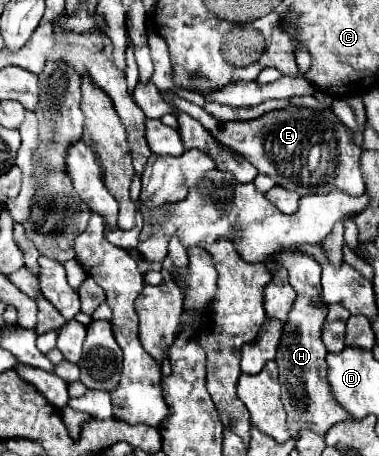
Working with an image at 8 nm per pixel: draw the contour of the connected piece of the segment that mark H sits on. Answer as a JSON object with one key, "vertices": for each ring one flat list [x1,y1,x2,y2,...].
{"vertices":[[285,250,277,254,279,262,289,270,289,282,297,292,295,304,289,312,289,320,283,324,281,344,277,348,277,366,279,366,279,382,281,382,281,400,287,410,287,426,293,440,297,440,297,432,311,430,321,436,333,424,351,420,349,412,345,412,327,384,327,364,325,364,325,346,321,340,321,328,327,314,327,306,321,298,321,264,305,252]]}

